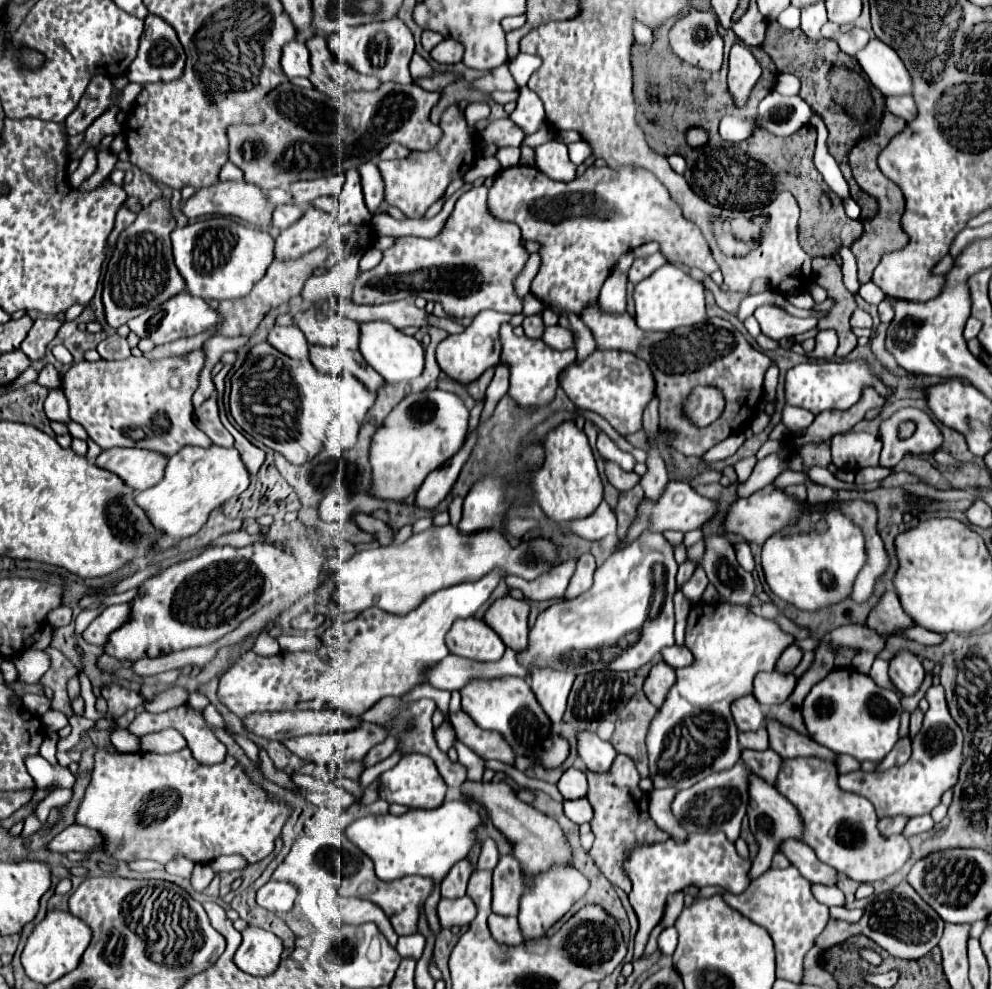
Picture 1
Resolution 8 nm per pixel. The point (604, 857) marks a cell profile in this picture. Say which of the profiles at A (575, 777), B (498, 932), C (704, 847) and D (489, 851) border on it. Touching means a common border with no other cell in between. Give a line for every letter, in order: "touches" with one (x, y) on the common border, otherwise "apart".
A: touches (586, 780)
B: apart
C: touches (629, 853)
D: apart

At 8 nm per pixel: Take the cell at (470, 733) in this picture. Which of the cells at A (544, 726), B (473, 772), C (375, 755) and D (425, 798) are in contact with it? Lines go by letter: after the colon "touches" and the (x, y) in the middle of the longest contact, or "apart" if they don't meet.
A: touches (490, 729)
B: touches (470, 749)
C: apart
D: apart

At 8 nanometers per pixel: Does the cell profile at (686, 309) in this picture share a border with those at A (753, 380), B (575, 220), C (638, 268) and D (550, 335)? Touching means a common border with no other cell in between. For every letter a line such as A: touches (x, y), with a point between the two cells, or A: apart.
A: touches (665, 331)
B: touches (675, 264)
C: touches (651, 274)
D: apart

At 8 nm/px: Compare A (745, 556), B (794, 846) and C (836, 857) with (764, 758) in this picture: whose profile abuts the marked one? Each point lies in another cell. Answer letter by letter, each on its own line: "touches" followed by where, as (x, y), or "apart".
A: apart
B: apart
C: touches (778, 771)

